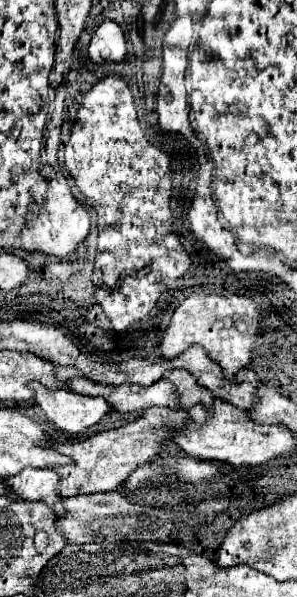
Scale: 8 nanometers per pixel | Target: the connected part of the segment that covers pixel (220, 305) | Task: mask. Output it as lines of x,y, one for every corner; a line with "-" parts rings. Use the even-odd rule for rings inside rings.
190,296
174,312
172,322
156,348
162,356
170,358
182,354
192,344
204,346
208,356
220,364
222,372
232,378
250,362
250,352
260,328
260,312
248,296

